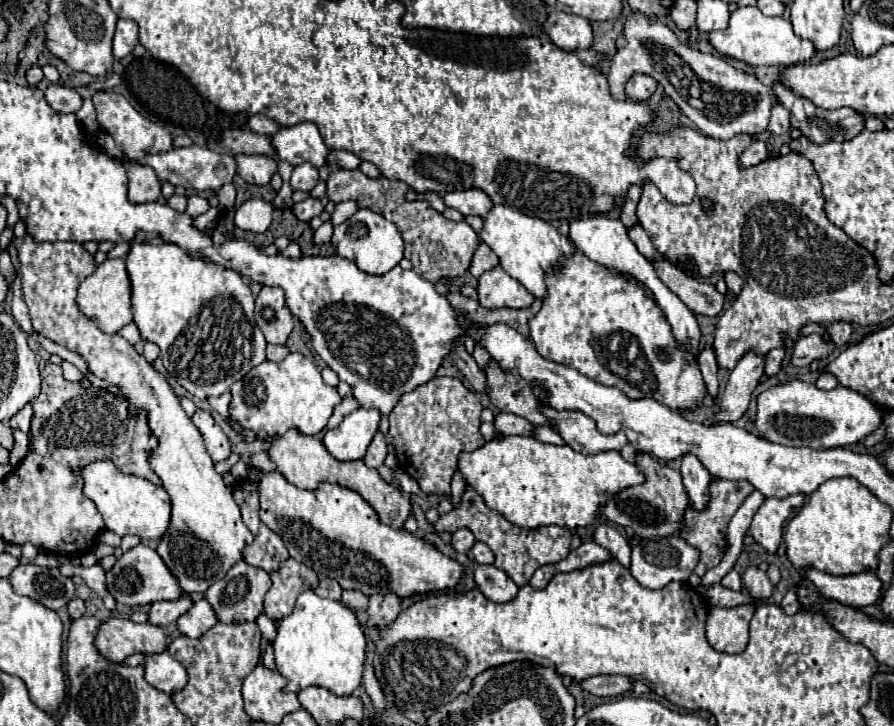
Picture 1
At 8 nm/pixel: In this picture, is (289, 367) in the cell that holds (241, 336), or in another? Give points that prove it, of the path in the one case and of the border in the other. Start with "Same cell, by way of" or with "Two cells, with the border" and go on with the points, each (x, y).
Two cells, with the border (230, 391), (231, 385), (235, 381), (245, 377), (253, 367), (261, 365), (266, 360)

